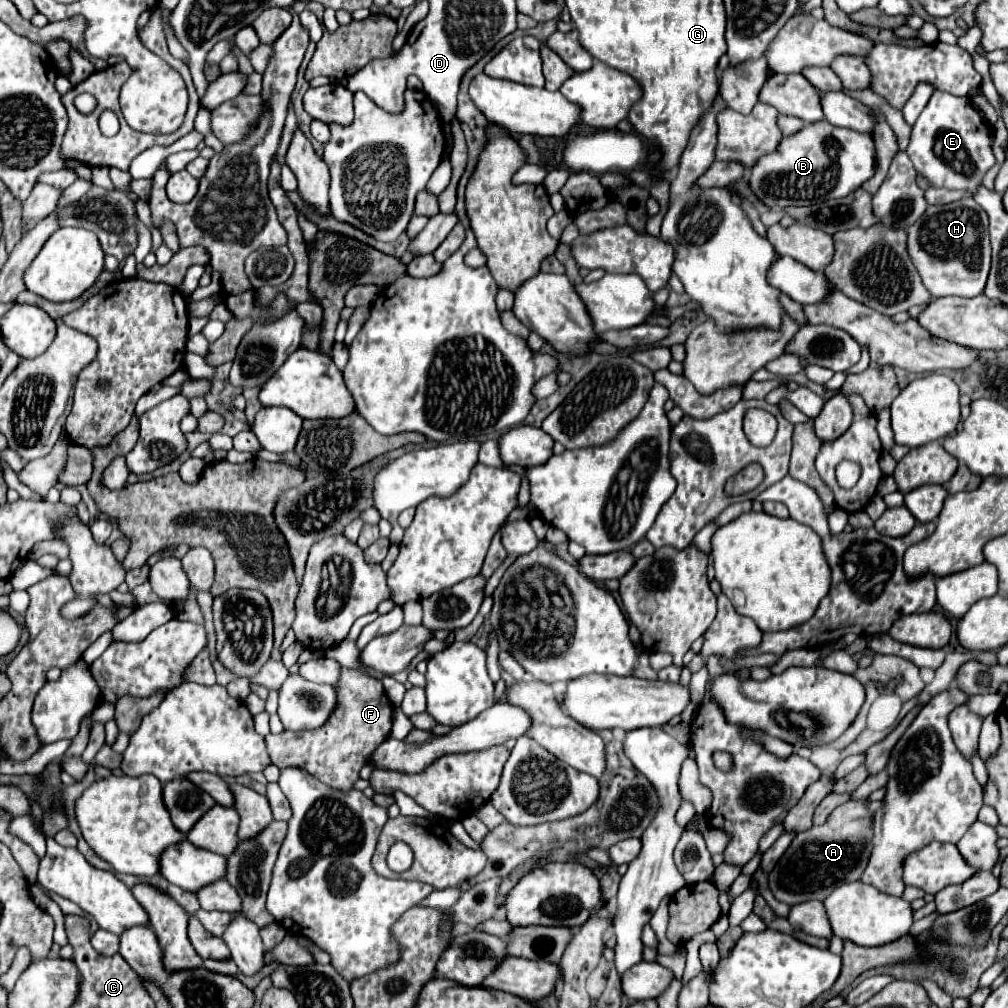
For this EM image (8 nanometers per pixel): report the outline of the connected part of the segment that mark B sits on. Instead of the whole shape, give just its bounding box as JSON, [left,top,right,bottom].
[751,121,875,209]

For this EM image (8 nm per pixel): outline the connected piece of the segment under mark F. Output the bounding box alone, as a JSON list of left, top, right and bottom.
[265,669,395,791]

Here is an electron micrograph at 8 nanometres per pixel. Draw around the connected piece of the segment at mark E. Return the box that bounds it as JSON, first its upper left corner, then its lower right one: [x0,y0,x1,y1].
[907,91,995,197]

